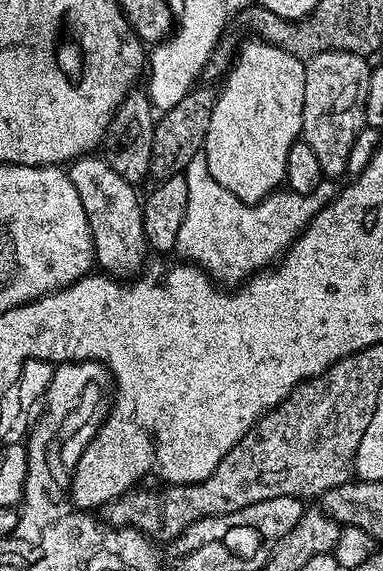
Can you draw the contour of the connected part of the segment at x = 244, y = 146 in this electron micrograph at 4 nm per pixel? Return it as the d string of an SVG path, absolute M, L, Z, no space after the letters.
M264 41L252 42L242 51L240 48L236 52L224 76L225 84L217 91L215 109L211 113L211 125L207 129L203 148L211 177L215 177L223 189L235 193L235 197L244 203L260 203L285 183L287 153L291 153L291 145L301 139L303 125L305 63L281 47Z

